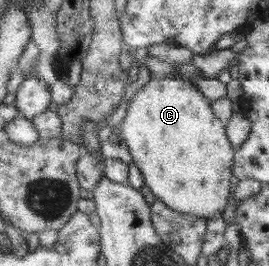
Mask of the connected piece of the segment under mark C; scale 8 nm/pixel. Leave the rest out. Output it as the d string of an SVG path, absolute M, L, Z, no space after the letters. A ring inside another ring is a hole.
M175 76L167 79L151 78L137 91L128 93L128 99L130 104L126 116L118 127L131 162L138 168L149 192L169 209L204 220L226 214L230 199L229 179L234 149L225 135L224 124L212 113L211 102L198 91L193 82Z

